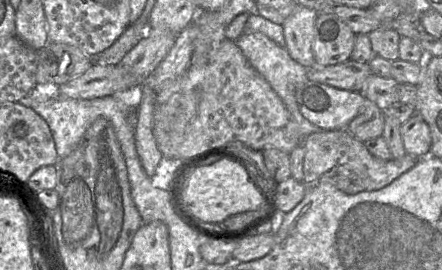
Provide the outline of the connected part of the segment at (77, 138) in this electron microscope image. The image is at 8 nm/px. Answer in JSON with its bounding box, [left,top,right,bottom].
[19,86,151,214]

